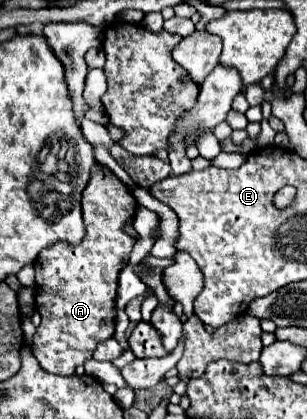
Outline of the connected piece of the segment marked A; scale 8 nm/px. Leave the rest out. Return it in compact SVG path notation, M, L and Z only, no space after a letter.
M96 163L82 193L82 215L84 223L88 223L88 237L78 247L56 243L44 249L34 261L36 311L42 323L34 333L32 353L48 373L74 375L74 367L92 357L96 343L112 337L120 265L128 259L134 245L134 239L122 227L134 211L136 205L130 189L108 167Z

